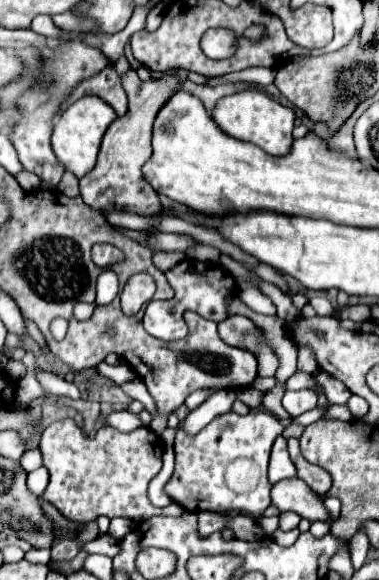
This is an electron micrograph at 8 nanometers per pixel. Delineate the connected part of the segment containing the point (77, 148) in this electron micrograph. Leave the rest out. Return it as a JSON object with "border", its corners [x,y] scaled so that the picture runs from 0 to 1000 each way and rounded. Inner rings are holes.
{"border":[[[230,164],[230,167],[214,167],[208,174],[187,178],[156,198],[156,209],[150,209],[150,216],[140,222],[140,233],[135,233],[140,260],[145,260],[150,274],[172,284],[172,291],[193,295],[203,305],[219,305],[230,295],[240,295],[251,288],[251,271],[261,264],[272,229],[282,226],[282,219],[303,205],[309,205],[303,191],[266,167]]]}

